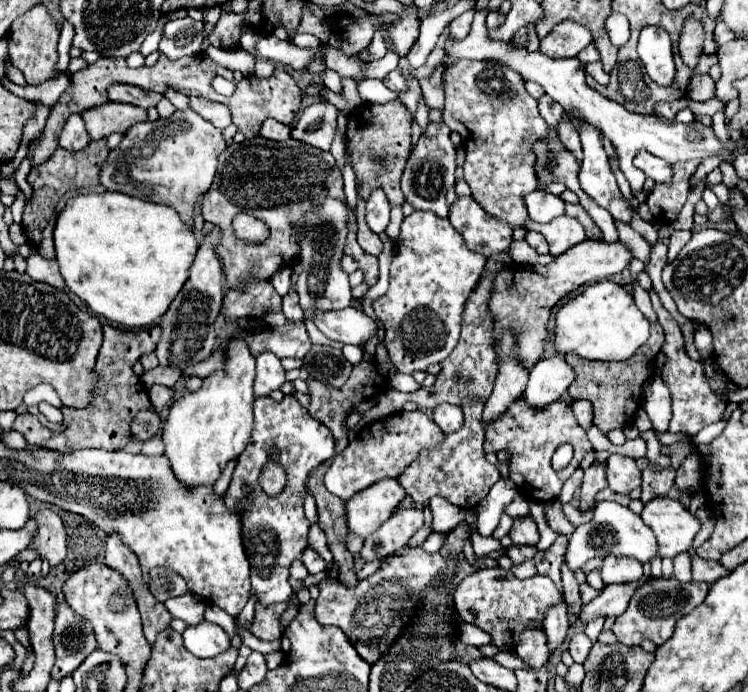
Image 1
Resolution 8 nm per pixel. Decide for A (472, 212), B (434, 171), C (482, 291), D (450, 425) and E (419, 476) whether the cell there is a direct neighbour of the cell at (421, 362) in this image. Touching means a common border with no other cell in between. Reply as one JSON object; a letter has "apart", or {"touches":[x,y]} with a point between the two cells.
{"A":{"touches":[464,240]},"B":{"touches":[432,212]},"C":{"touches":[462,312]},"D":"apart","E":"apart"}

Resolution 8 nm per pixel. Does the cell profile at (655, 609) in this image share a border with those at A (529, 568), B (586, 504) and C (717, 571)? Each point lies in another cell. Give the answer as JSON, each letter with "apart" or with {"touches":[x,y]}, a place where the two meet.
{"A":"apart","B":"apart","C":{"touches":[701,581]}}

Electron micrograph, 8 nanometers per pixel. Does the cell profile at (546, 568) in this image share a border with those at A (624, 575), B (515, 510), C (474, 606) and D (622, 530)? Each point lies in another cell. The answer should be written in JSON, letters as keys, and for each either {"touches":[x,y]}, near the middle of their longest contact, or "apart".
{"A":"apart","B":"apart","C":{"touches":[551,580]},"D":{"touches":[565,549]}}

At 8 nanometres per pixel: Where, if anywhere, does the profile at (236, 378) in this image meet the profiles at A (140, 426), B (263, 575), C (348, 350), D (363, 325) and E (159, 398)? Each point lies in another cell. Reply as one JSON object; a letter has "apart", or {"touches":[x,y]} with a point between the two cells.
{"A":{"touches":[161,426]},"B":{"touches":[251,429]},"C":"apart","D":"apart","E":{"touches":[172,403]}}

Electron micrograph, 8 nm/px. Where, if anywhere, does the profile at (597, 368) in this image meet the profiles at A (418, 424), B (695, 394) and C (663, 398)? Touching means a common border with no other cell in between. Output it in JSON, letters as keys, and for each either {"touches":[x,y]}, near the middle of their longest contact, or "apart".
{"A":"apart","B":{"touches":[663,333]},"C":{"touches":[644,385]}}

